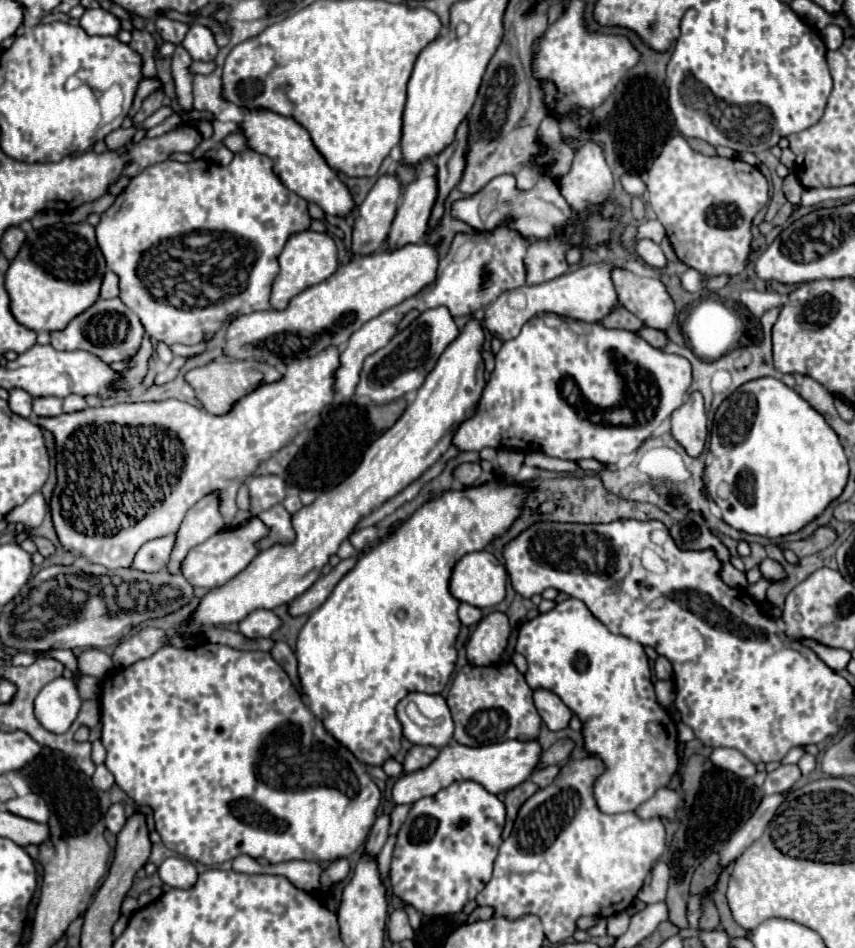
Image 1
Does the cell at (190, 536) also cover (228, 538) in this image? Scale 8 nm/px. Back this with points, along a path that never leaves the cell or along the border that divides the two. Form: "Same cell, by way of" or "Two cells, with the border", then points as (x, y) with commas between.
Two cells, with the border (181, 573), (180, 564), (183, 563), (188, 552), (198, 544), (204, 543), (210, 536), (213, 536), (222, 529)

